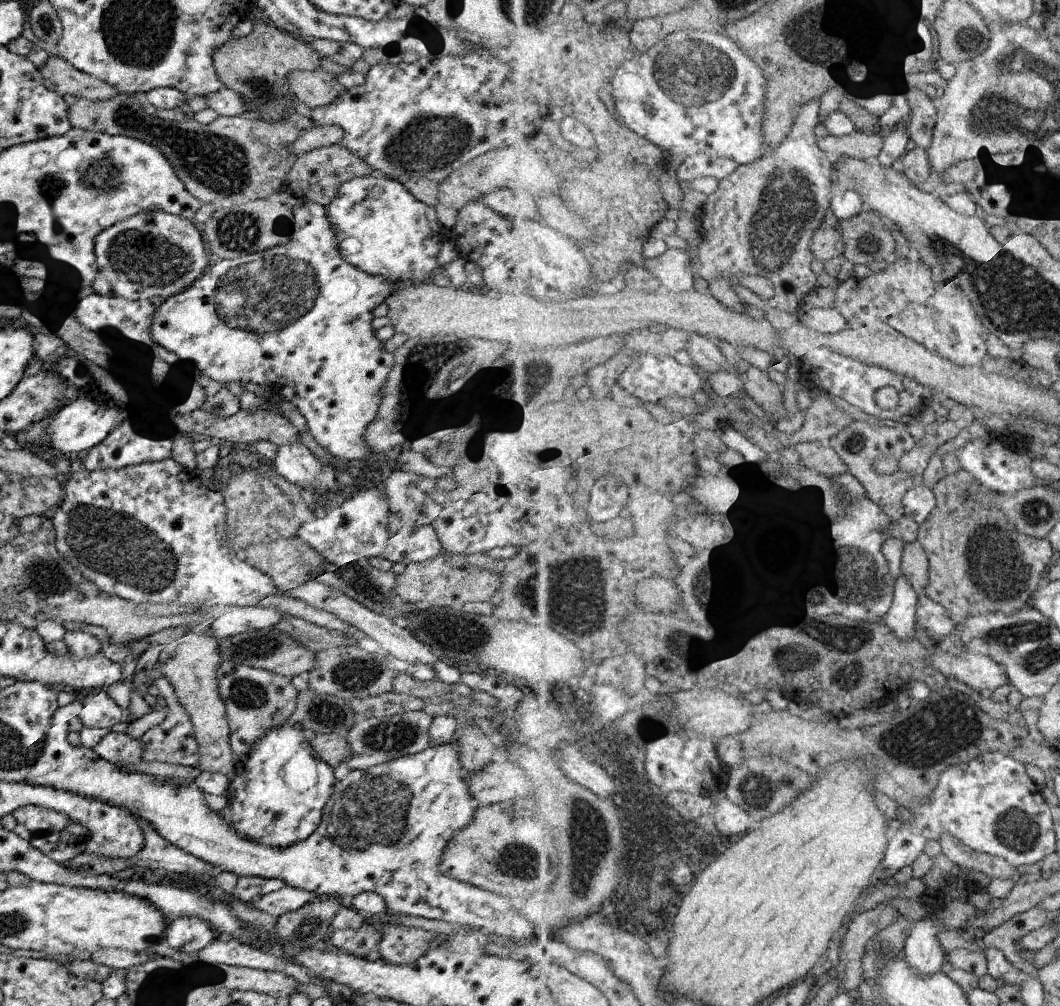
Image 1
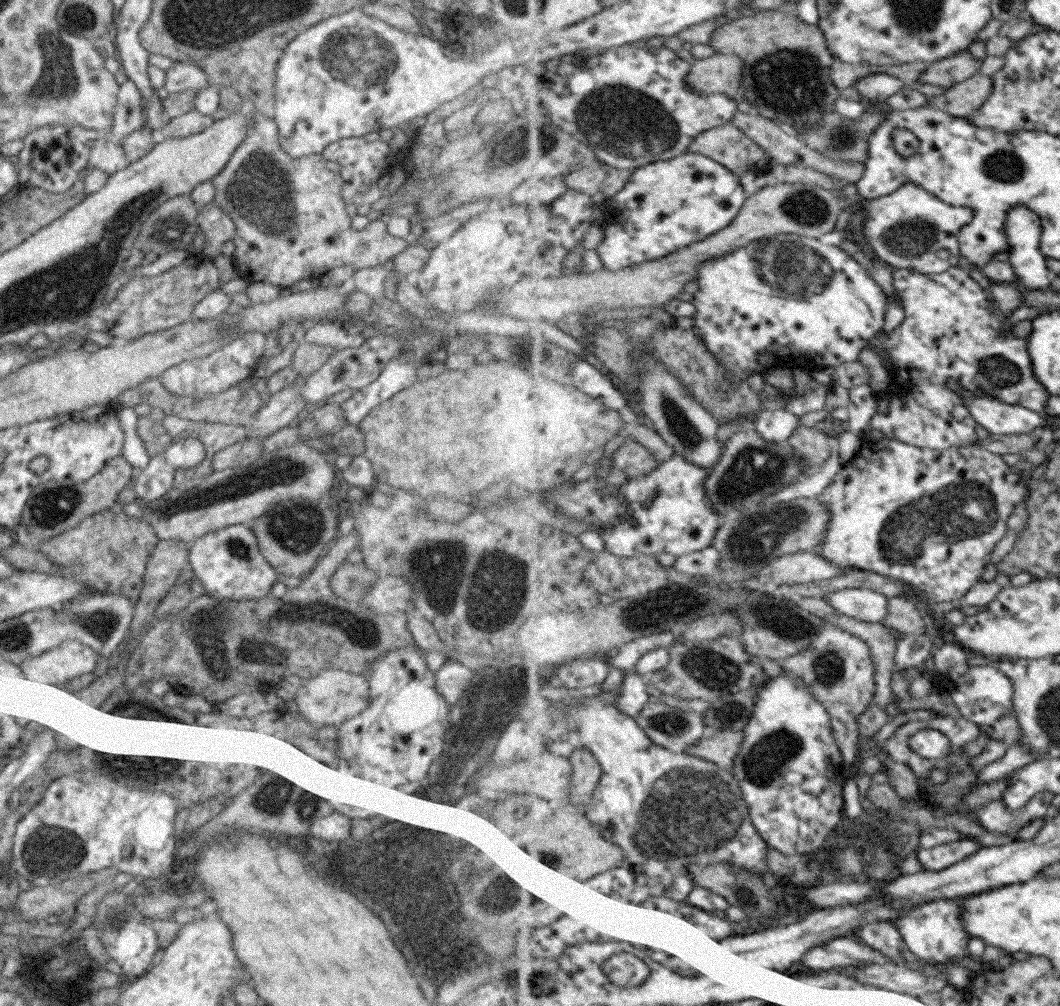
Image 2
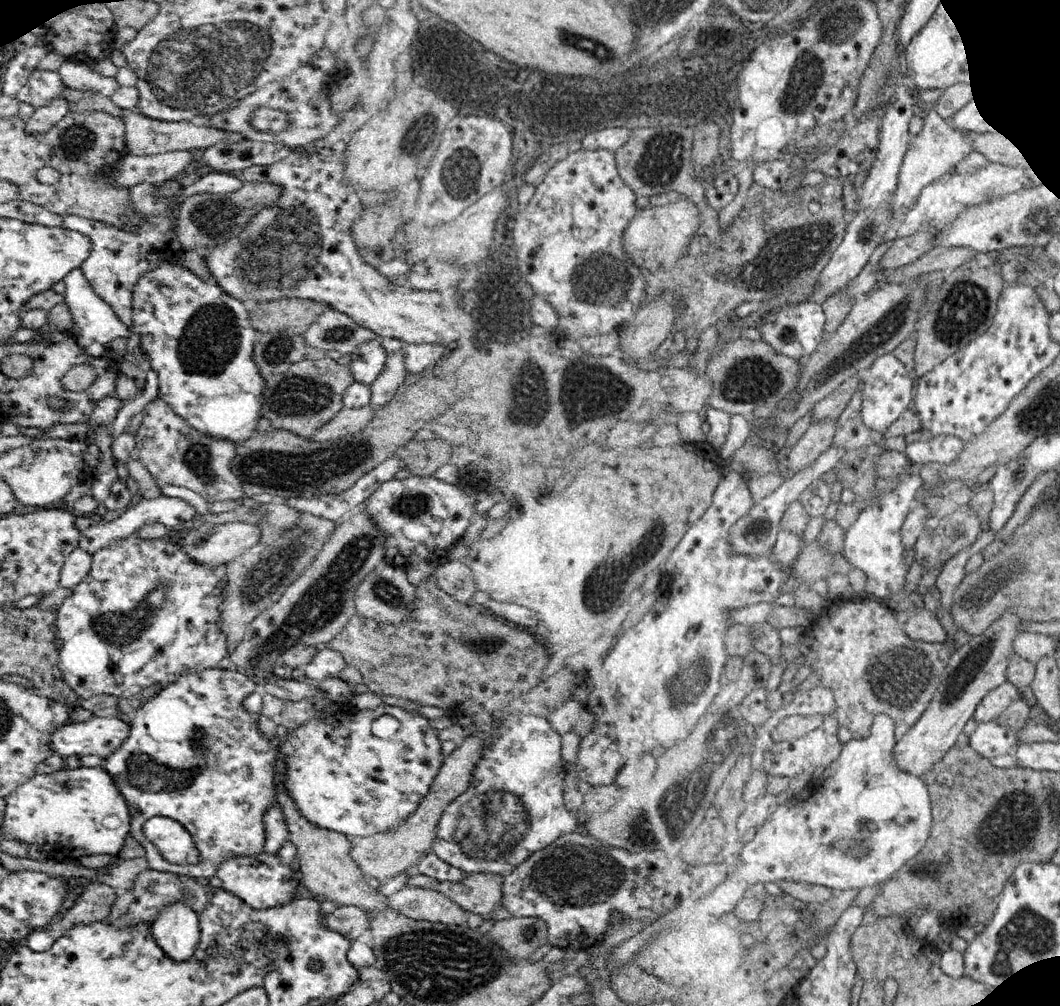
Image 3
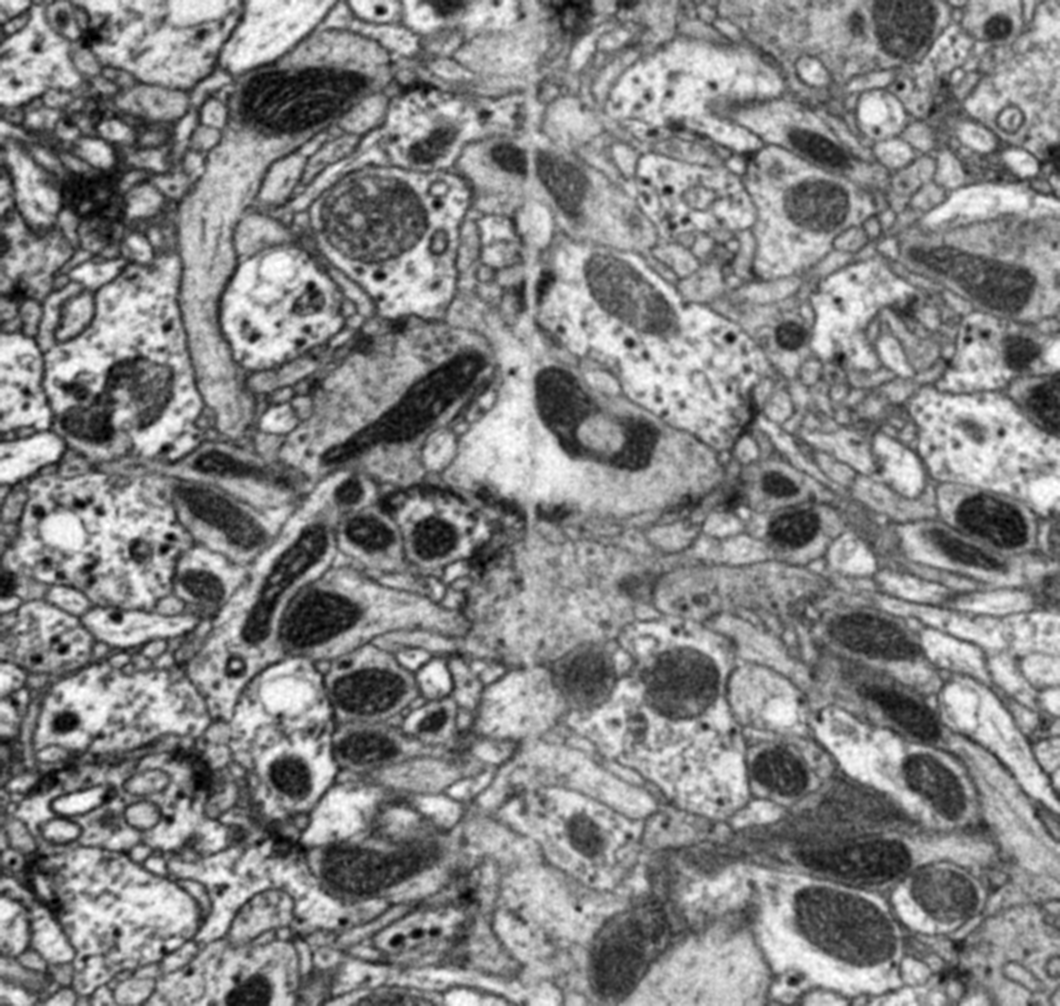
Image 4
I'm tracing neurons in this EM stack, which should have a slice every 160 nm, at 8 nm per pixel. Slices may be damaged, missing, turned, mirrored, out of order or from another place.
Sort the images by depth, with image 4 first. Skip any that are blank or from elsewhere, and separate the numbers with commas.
4, 3, 2, 1

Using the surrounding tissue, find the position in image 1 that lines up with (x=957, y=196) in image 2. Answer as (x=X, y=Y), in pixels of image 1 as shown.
(x=95, y=217)

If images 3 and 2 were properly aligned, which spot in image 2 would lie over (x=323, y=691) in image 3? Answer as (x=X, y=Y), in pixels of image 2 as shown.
(x=797, y=386)

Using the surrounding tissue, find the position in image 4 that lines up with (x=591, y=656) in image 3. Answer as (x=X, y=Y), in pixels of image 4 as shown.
(x=531, y=338)

